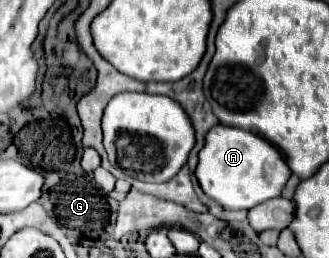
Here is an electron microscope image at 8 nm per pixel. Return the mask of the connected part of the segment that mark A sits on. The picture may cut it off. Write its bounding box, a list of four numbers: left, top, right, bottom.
[194,124,292,210]

